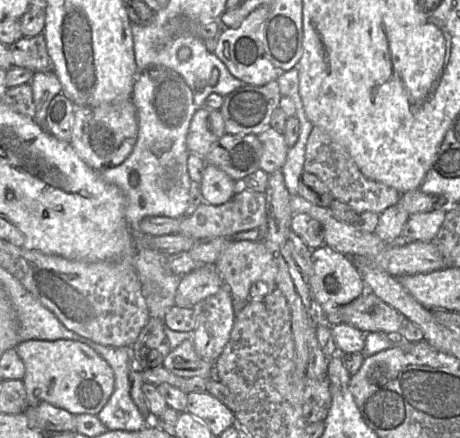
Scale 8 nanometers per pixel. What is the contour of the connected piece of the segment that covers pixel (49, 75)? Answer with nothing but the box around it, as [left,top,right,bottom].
[30,71,61,131]

